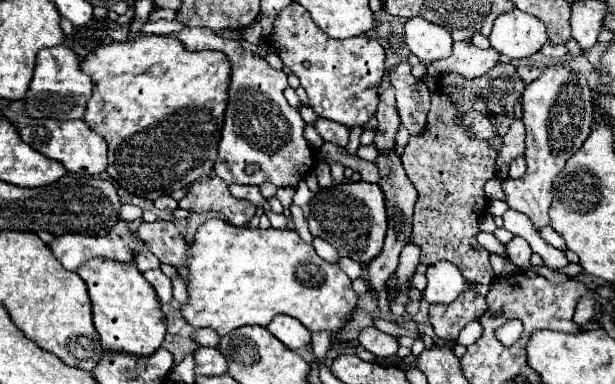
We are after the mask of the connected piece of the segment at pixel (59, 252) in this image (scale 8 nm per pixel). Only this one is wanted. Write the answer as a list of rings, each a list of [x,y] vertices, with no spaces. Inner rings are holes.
[[[118,221],[102,237],[66,233],[66,235],[58,235],[52,243],[48,243],[54,257],[68,271],[74,271],[76,267],[80,267],[92,257],[104,257],[104,259],[130,263],[134,261],[134,249],[142,245],[144,243],[140,241],[140,237],[128,233],[128,223],[124,221]]]

